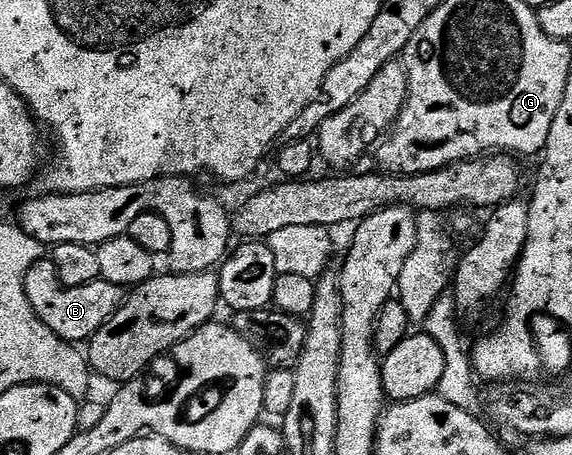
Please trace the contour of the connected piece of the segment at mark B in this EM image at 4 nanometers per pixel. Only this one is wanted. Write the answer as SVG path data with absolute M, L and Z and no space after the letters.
M40 261L31 266L25 277L25 293L39 320L58 339L72 345L86 344L97 333L97 329L101 329L101 325L113 317L115 310L122 307L124 301L120 288L114 287L112 283L96 281L80 287L62 286L50 261Z

